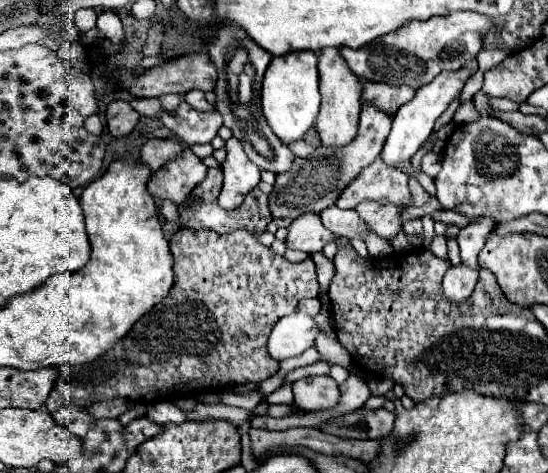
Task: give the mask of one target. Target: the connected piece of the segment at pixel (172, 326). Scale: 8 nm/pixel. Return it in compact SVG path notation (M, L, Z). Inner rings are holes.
M179 229L169 239L171 253L175 257L175 283L163 303L157 303L139 323L127 333L99 363L87 363L87 367L59 367L59 377L45 403L49 413L67 405L91 405L107 399L127 399L133 403L153 403L159 397L171 393L199 393L225 387L229 383L239 385L247 381L263 381L277 373L279 363L267 355L267 337L281 317L291 315L301 299L317 297L319 283L315 265L311 259L301 263L289 263L281 255L263 247L249 231L233 231L219 235L211 229L191 231Z

